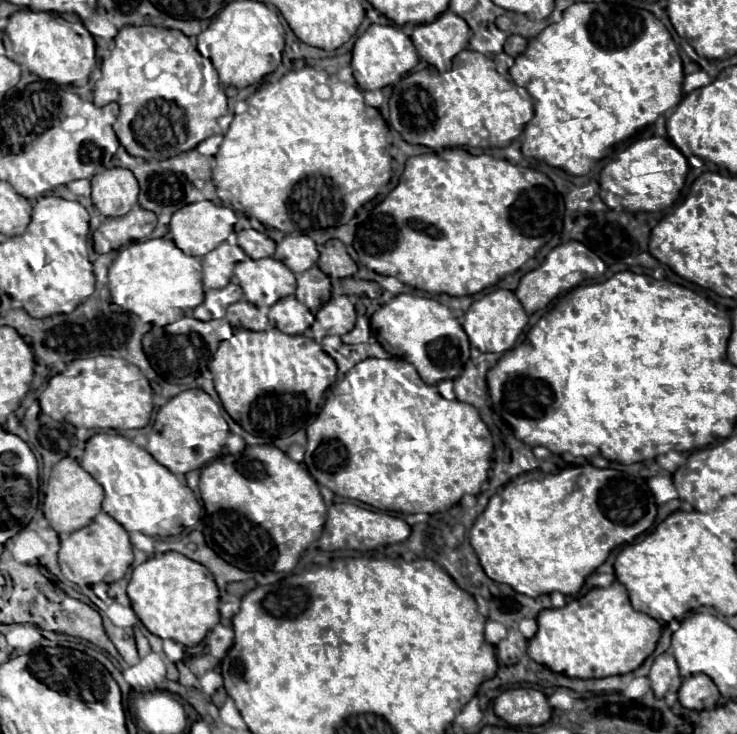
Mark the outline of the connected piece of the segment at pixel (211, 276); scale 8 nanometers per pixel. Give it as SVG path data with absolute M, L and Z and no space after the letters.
M224 241L214 251L202 257L202 279L206 289L222 289L228 285L234 265L244 261L247 255L238 245Z

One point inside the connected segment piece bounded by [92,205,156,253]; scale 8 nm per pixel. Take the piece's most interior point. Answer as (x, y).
(116, 231)

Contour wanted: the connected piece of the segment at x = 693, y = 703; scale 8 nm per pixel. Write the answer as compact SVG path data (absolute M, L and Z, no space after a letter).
M700 673L700 675L692 675L682 681L678 699L682 707L692 709L692 711L702 711L702 709L716 707L720 699L720 691L708 675Z

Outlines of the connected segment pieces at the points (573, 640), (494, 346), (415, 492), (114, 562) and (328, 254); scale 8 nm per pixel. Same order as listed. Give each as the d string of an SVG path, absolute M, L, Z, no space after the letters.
M615 578L608 587L594 587L580 599L560 609L544 609L538 615L538 631L528 643L528 655L566 677L592 679L626 675L652 655L660 639L660 623L632 609L628 593Z
M496 289L470 305L470 309L464 315L462 327L464 327L472 347L480 349L482 353L490 353L490 351L504 353L514 347L514 343L516 343L518 335L524 331L526 323L528 323L528 315L526 315L524 307L520 305L520 301L516 299L516 295L506 289Z
M390 357L390 359L364 359L358 365L354 365L346 377L330 387L330 391L326 393L326 401L322 411L318 413L316 421L306 429L308 433L308 443L306 443L306 455L304 455L304 465L310 471L310 475L318 481L318 485L326 485L328 489L332 489L336 495L346 497L346 499L356 499L362 501L374 509L380 511L400 511L400 513L440 513L440 511L448 511L452 505L456 505L462 495L470 493L470 495L478 495L482 483L488 479L488 469L490 469L490 455L492 455L492 437L490 431L486 427L486 423L480 419L476 407L462 403L462 401L448 401L444 399L438 389L434 385L424 383L416 369L398 357Z
M100 511L90 525L68 533L68 535L60 535L60 551L58 551L58 563L60 569L64 573L64 577L80 587L84 585L94 585L94 583L114 583L118 579L122 579L128 571L128 567L132 565L132 545L128 539L126 529L118 523L112 521L112 517L108 517L108 513Z
M330 239L322 251L320 251L320 259L318 259L318 267L328 273L328 277L350 277L358 271L356 263L352 261L352 257L348 255L346 247L342 241L338 239Z

